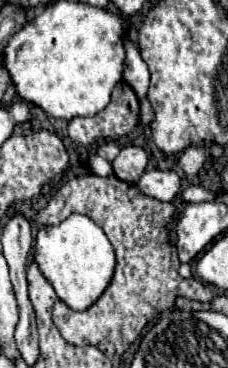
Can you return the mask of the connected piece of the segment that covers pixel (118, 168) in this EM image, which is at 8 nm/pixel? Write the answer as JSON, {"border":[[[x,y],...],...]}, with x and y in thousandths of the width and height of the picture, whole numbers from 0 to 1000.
{"border":[[[557,397],[496,440],[496,473],[548,495],[601,495],[645,451],[645,413],[618,397]]]}

